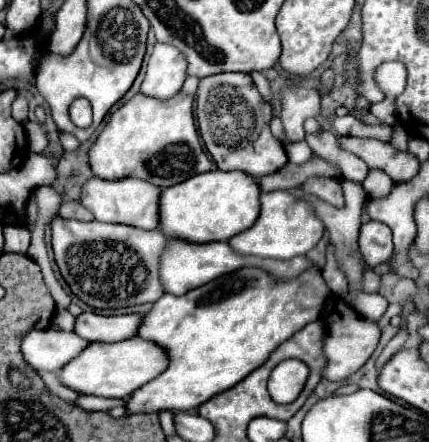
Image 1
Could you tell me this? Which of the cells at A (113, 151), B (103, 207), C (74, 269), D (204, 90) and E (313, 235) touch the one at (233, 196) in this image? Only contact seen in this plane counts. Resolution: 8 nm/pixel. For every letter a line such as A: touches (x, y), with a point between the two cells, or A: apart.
A: touches (188, 178)
B: touches (159, 209)
C: touches (163, 233)
D: touches (237, 169)
E: touches (254, 222)

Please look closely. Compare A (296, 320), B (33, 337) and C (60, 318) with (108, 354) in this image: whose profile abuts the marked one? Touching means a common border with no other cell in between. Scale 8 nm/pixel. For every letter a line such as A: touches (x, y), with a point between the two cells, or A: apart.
A: touches (163, 371)
B: touches (74, 358)
C: apart

